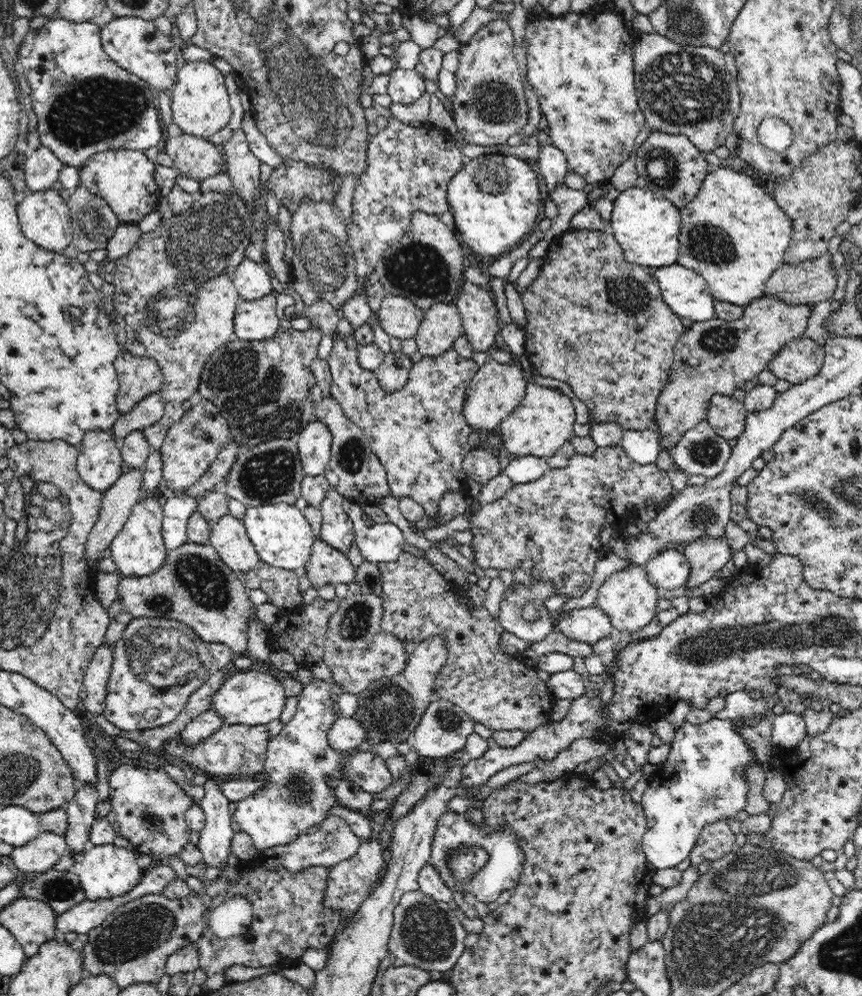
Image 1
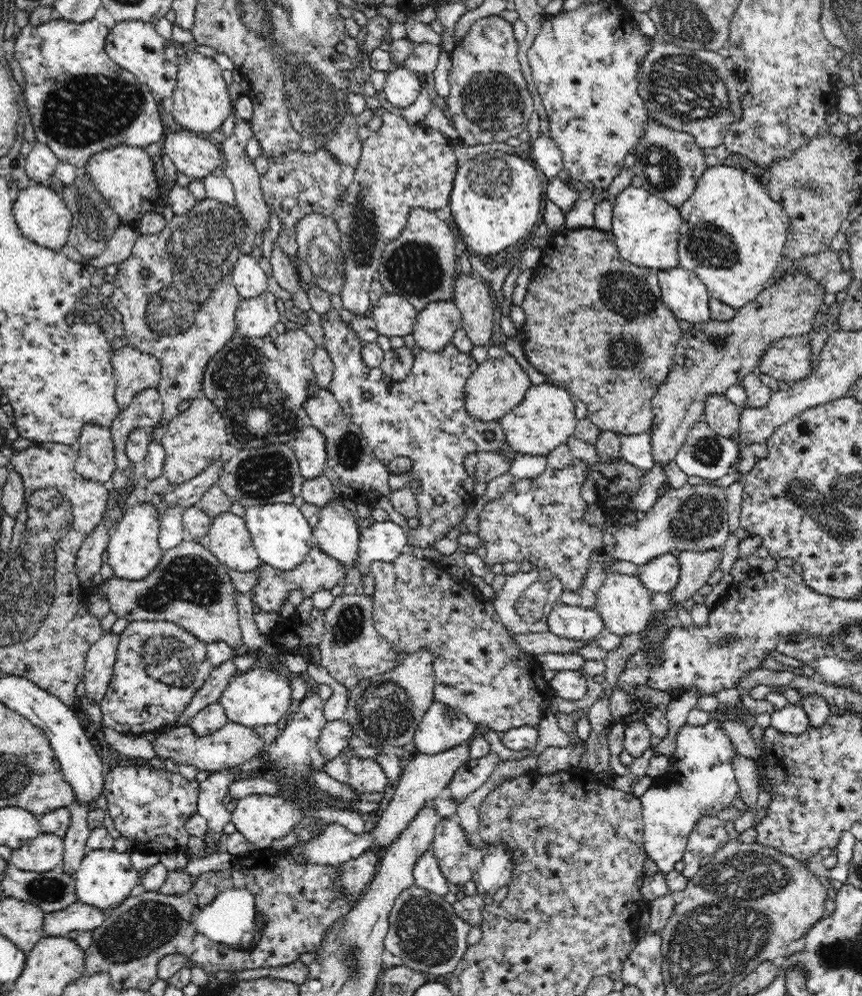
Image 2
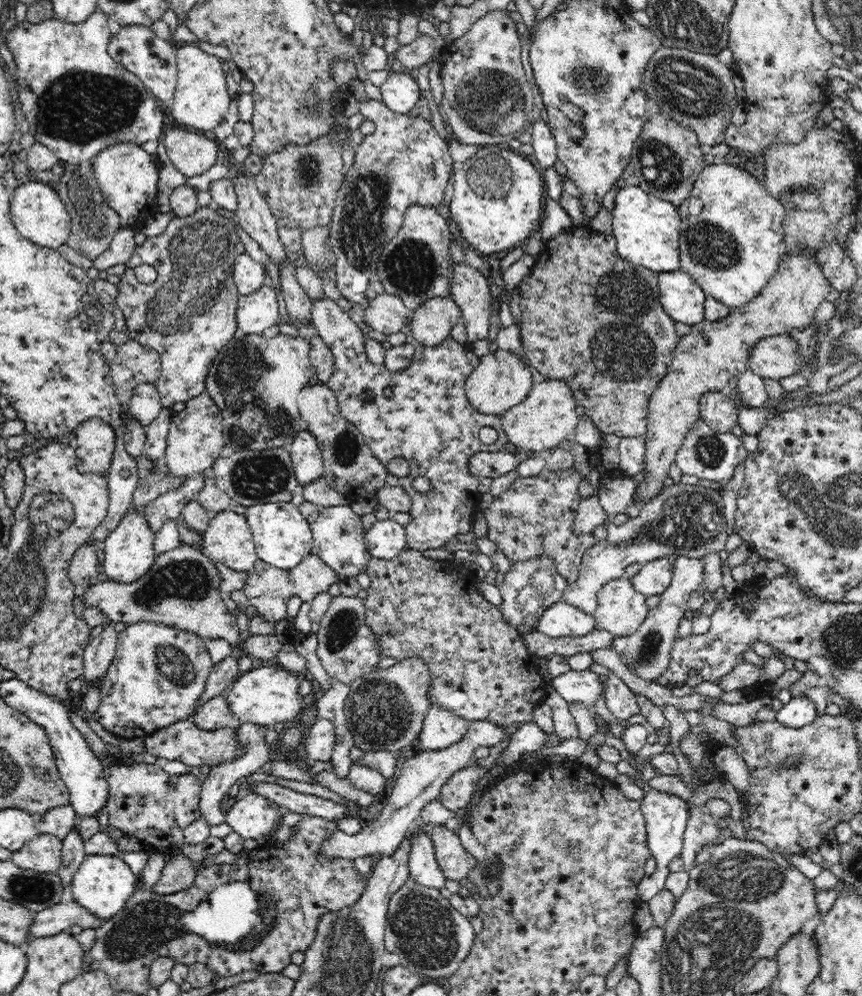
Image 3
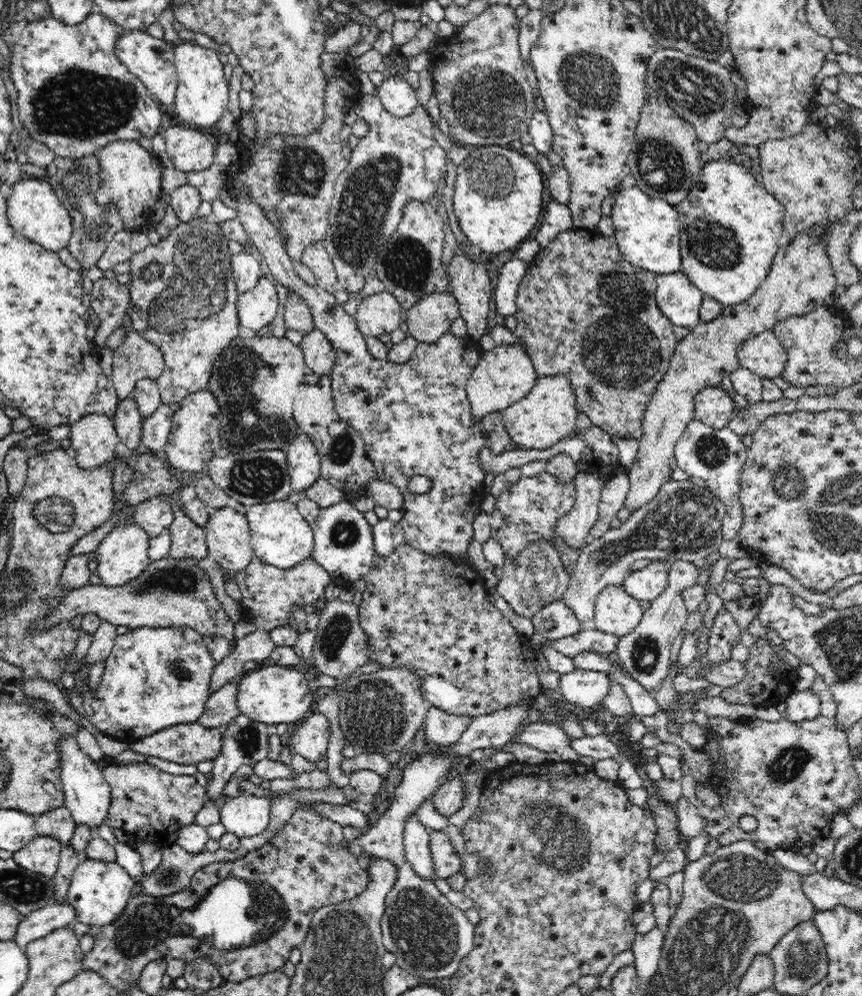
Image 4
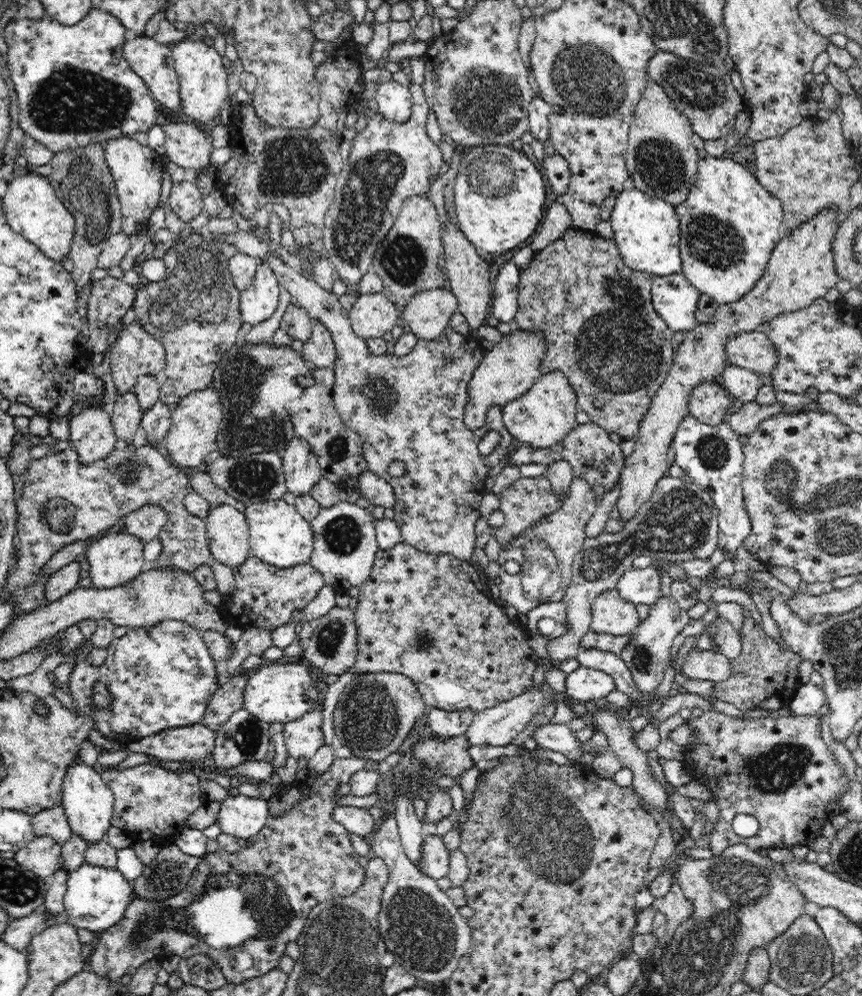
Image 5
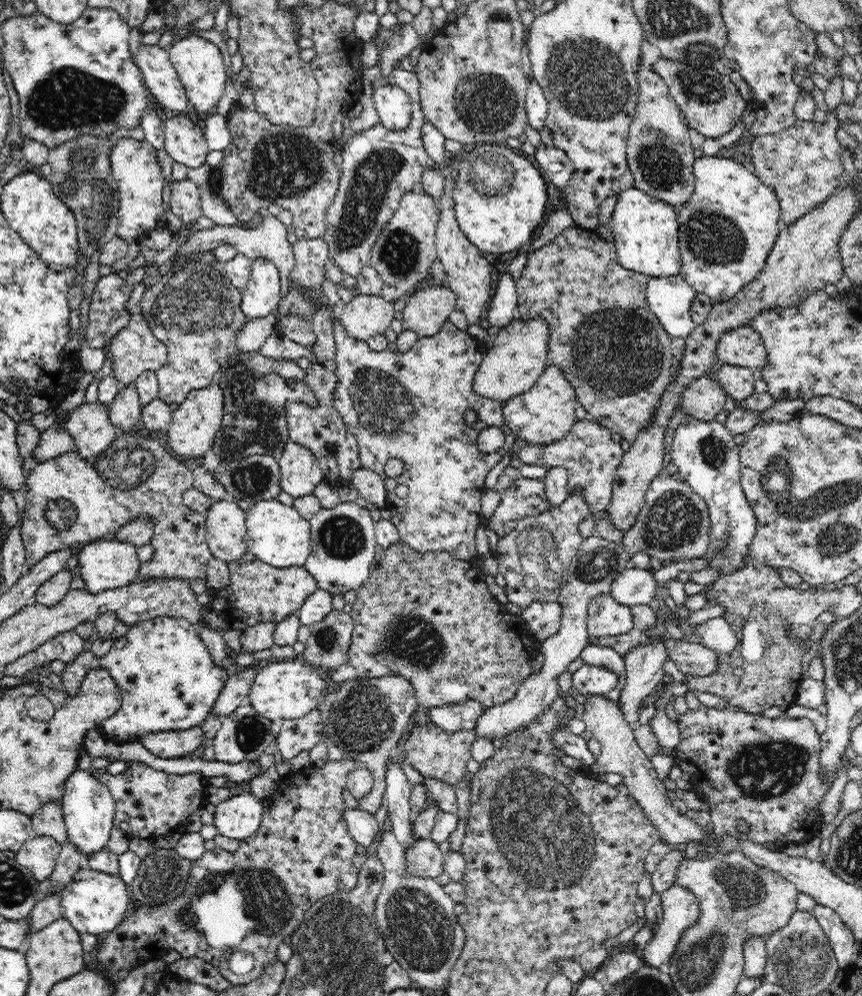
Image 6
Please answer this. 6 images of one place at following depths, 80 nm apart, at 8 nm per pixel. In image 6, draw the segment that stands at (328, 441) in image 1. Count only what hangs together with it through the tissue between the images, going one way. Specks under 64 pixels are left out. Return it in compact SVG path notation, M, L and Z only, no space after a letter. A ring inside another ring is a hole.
M292 441L285 446L278 465L282 491L294 499L311 495L316 486L326 480L310 449Z

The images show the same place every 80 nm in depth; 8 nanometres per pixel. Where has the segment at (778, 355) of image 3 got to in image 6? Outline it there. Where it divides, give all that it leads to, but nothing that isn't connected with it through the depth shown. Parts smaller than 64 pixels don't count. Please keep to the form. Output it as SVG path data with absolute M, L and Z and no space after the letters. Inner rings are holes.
M748 325L726 332L718 341L717 357L721 364L744 368L763 368L767 350L762 337Z

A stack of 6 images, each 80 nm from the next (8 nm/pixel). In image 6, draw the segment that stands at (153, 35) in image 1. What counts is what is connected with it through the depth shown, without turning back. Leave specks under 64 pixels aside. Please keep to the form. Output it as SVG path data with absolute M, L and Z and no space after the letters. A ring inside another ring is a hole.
M140 44L138 51L131 55L152 97L164 108L178 112L190 108L185 89L164 46Z

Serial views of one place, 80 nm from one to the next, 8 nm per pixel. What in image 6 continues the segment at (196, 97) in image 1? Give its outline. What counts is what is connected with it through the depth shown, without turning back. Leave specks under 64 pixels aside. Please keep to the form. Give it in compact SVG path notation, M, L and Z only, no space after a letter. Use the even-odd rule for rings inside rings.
M184 34L170 44L168 51L169 59L172 61L185 89L188 104L192 104L192 108L197 114L215 112L218 101L222 100L227 84L227 66L224 64L224 58L218 46L204 40L204 38L192 35L186 37Z

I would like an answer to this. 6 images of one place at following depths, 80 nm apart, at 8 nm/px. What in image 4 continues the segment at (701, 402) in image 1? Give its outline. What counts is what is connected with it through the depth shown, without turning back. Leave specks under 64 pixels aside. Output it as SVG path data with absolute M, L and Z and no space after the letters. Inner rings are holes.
M818 229L804 232L800 236L793 238L792 242L782 245L772 263L769 275L762 283L762 286L744 302L734 306L723 308L718 318L711 321L700 321L689 335L686 335L677 344L674 354L671 356L671 366L666 371L658 386L652 392L650 402L647 404L643 418L644 432L639 439L640 452L630 468L627 476L630 479L630 492L626 496L624 507L628 510L636 511L653 500L660 494L662 485L671 479L670 458L674 454L678 440L681 440L682 434L686 432L690 421L695 419L695 396L703 389L708 387L720 387L722 380L734 374L737 368L742 367L737 357L737 350L745 340L766 331L772 331L776 324L790 317L797 317L808 314L816 307L825 304L827 296L832 295L836 288L836 279L832 275L832 265L826 256L826 246L822 245L820 240L821 232Z

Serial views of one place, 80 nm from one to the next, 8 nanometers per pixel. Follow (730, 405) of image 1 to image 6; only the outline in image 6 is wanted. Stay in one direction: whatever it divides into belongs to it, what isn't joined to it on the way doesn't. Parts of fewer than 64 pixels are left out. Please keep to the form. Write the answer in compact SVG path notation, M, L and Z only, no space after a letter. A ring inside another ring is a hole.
M713 376L692 381L681 396L681 410L702 422L712 422L731 402Z

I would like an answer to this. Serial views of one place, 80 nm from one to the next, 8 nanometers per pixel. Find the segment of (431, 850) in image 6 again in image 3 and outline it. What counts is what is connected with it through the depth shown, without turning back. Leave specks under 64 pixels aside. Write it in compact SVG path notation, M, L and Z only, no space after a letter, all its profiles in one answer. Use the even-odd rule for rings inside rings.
M428 824L425 830L432 839L437 863L446 879L459 882L472 868L478 867L478 859L462 847L454 829L448 829L445 824Z

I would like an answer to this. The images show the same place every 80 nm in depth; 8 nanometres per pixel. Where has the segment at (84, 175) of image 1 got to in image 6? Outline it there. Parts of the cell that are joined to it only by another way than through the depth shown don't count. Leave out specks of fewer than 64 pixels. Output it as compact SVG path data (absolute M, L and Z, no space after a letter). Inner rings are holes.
M125 134L119 135L116 144L110 146L108 159L113 177L118 185L119 196L119 227L118 236L126 242L134 238L144 239L148 232L158 228L158 219L168 210L162 200L164 176L156 156L156 148L148 141L136 141Z

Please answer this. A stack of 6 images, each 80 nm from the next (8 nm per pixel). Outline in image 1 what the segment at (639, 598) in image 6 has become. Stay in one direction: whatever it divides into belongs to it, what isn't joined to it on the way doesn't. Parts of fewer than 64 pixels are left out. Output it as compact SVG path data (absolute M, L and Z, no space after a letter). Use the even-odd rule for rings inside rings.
M682 547L668 548L655 555L646 565L648 579L656 588L680 588L690 580L690 558L683 553Z

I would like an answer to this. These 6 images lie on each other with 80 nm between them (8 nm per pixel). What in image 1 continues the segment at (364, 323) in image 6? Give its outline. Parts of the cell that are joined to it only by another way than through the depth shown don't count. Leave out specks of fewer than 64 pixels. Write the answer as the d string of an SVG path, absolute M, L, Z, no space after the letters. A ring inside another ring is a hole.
M388 295L382 301L375 320L388 336L404 340L404 338L415 338L424 318L424 312L410 299Z

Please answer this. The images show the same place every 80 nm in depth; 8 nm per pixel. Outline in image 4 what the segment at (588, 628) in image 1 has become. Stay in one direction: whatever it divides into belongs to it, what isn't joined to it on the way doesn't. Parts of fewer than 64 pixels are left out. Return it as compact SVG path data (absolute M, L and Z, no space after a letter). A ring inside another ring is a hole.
M563 600L551 602L542 608L531 618L531 622L535 632L551 640L572 636L584 628L590 627L590 624L580 622L579 618L576 618L575 612ZM546 621L551 622L550 628L544 627Z

